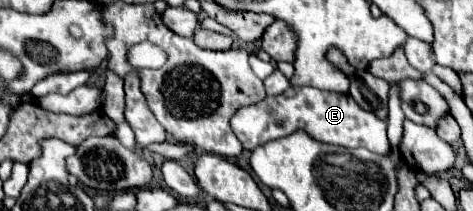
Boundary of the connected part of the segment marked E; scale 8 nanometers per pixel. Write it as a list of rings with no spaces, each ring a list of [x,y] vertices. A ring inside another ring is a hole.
[[[289,87],[285,93],[275,97],[265,97],[263,101],[239,109],[231,119],[231,127],[245,149],[253,151],[259,145],[265,145],[273,139],[291,135],[297,129],[307,131],[313,139],[343,145],[343,147],[365,147],[377,155],[387,157],[391,145],[387,141],[387,123],[375,113],[361,109],[349,95],[321,91],[315,87]]]

